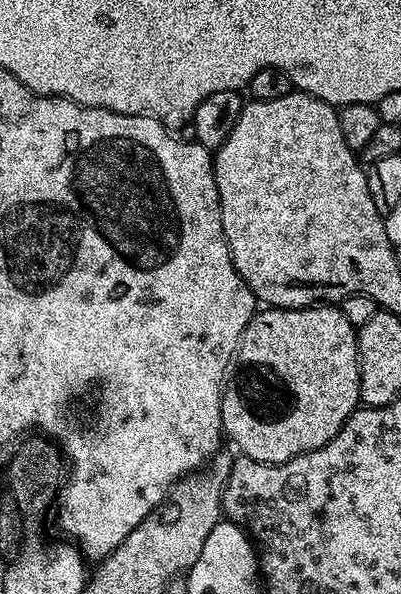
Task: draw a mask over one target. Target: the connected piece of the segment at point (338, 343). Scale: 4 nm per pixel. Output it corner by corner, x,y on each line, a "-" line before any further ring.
311,306
309,308
272,308
267,307
265,310
255,311
254,315
251,316
250,321
246,323
245,330
240,334
240,338
238,339
238,346
234,349
234,361
232,367
228,372
228,379
225,381
223,390
222,390
222,432
224,433
225,439
226,436
231,440
232,443
235,444
236,447
239,448
240,451
243,452
245,459
247,461
253,462
255,464
283,464
284,462
288,462
292,458
296,458
297,456
302,456
306,452
311,452
312,450
316,450
320,446
324,446
327,444
329,440
332,438
336,438
336,434
339,430
344,426
344,422
351,416
355,410
355,408
359,407
360,404
360,369
358,367
358,338
356,335
355,325
352,325
348,322
348,318
344,318
341,314
341,311
337,307
334,306

